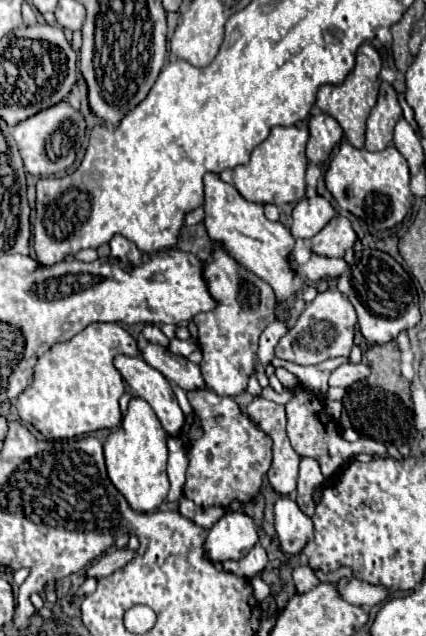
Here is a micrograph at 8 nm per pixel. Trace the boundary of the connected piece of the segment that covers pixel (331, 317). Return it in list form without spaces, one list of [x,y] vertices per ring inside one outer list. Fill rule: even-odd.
[[[326,290],[318,294],[300,314],[296,324],[288,330],[284,338],[280,338],[276,346],[276,358],[288,360],[300,366],[314,366],[328,358],[348,356],[354,344],[354,324],[356,324],[356,310],[350,300],[340,294],[338,290]]]

